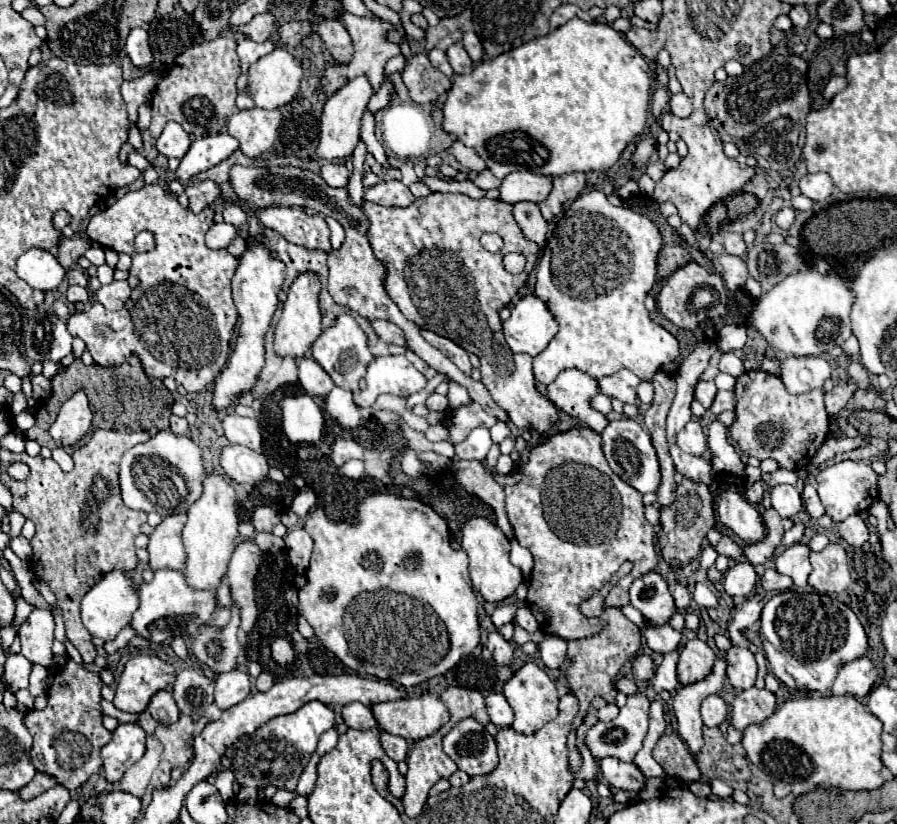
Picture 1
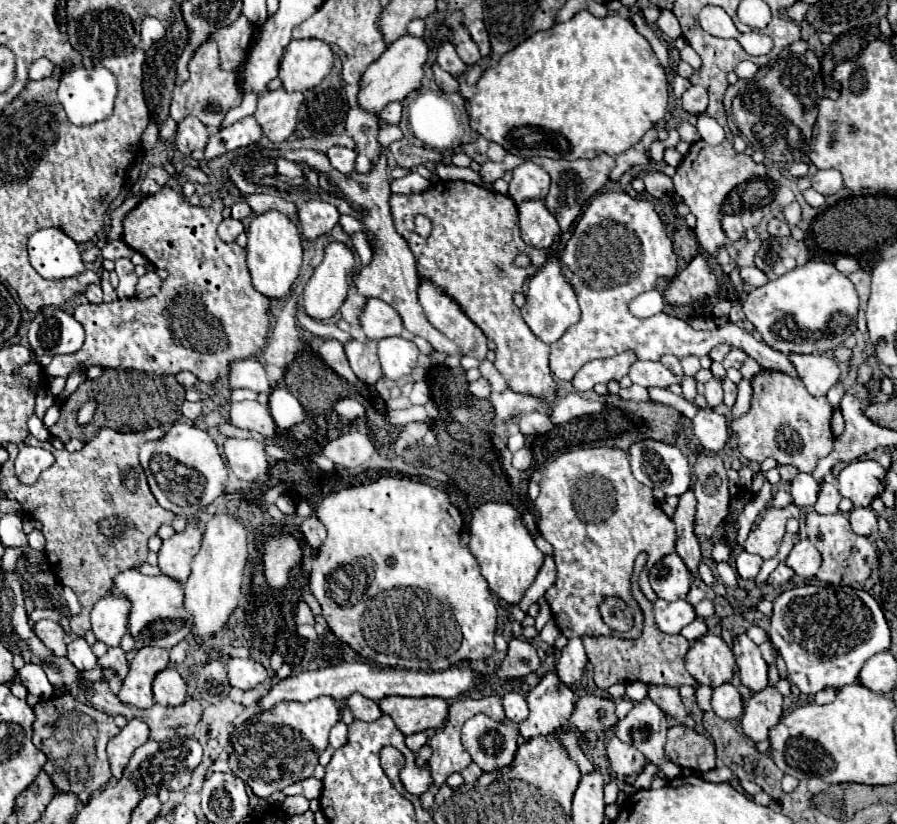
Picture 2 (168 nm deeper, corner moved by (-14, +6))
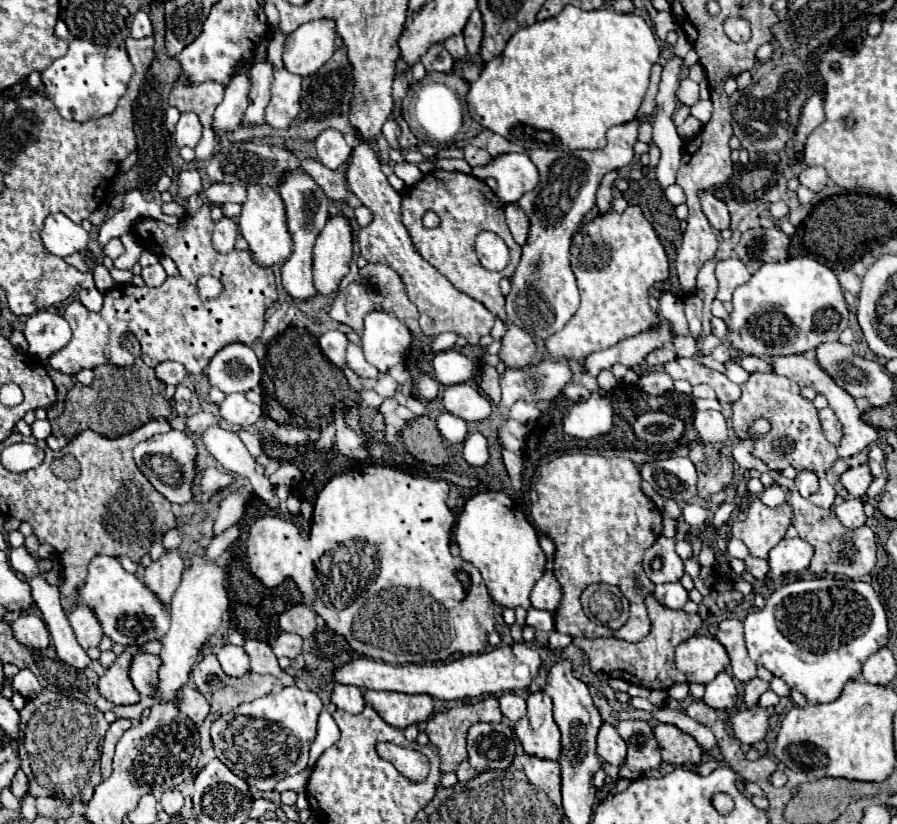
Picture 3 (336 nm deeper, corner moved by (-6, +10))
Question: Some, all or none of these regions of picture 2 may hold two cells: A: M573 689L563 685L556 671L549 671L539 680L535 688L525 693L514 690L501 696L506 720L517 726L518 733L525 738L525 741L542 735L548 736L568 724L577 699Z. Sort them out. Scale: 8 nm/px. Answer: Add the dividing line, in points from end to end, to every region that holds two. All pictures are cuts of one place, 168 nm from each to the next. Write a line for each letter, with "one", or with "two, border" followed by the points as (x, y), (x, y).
A: two, border (525, 693), (528, 715), (517, 726)

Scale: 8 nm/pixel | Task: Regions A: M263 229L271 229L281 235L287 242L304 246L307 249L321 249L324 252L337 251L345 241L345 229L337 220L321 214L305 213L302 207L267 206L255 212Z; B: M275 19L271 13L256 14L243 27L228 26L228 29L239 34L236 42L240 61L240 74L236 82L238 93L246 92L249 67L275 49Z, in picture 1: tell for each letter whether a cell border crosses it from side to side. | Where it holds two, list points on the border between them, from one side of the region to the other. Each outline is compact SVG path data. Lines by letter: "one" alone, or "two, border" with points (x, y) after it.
A: two, border (325, 217), (324, 219), (329, 228), (329, 241), (332, 250)
B: two, border (239, 36), (244, 34), (258, 42), (270, 37), (272, 38)

